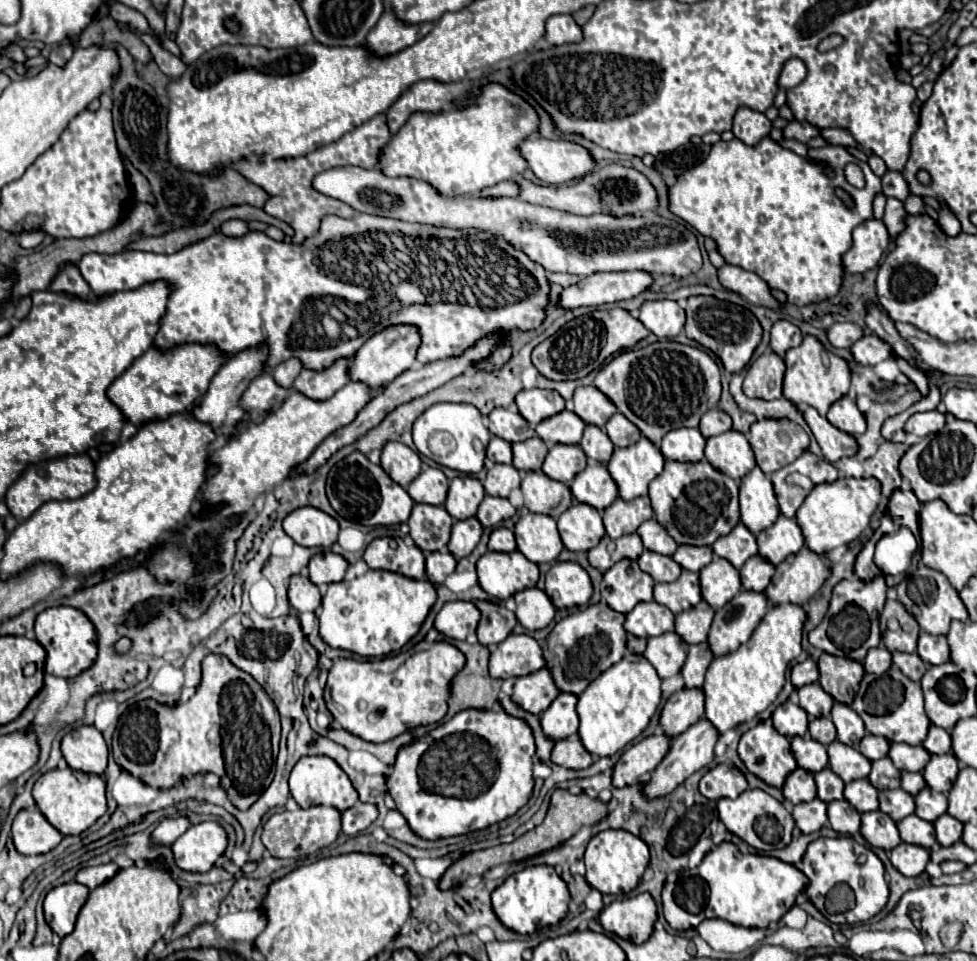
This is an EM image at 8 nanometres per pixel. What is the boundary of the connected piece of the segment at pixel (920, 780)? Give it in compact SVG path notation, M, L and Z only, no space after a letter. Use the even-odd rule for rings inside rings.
M902 773L902 789L908 791L910 795L916 795L926 787L922 773Z

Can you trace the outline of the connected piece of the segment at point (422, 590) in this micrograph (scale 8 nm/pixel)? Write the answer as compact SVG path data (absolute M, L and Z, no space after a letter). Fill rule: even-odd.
M370 569L362 577L356 577L352 581L340 581L330 583L328 591L322 599L322 607L318 611L320 619L320 637L330 645L338 649L348 649L352 653L364 655L364 657L380 657L394 651L400 651L422 627L430 607L436 601L436 587L430 581L418 581L410 579L400 573L392 571L374 571Z

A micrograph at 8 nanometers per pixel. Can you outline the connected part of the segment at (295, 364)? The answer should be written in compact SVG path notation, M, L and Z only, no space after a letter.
M292 357L292 359L286 359L284 363L278 363L278 365L274 367L274 371L272 371L272 377L276 379L278 385L282 385L282 387L292 387L292 383L294 383L294 379L296 379L296 375L298 375L300 371L302 371L300 359Z

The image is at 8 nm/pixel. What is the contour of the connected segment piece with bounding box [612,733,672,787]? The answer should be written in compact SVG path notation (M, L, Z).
M650 735L642 741L634 743L624 751L620 761L614 765L612 783L614 787L634 785L646 779L652 773L652 767L664 759L664 751L668 751L668 743L672 739L668 735Z

